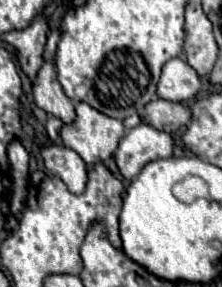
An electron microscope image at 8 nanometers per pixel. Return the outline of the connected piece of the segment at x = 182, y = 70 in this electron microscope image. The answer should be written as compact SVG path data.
M173 58L163 66L163 74L157 86L159 98L171 102L191 100L201 90L199 74L181 58Z

